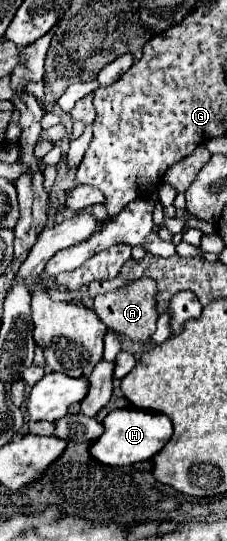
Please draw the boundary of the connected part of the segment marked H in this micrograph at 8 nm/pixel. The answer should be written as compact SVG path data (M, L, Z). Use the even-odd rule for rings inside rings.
M117 409L111 411L103 421L103 435L97 439L97 443L91 445L91 451L95 459L101 459L101 463L109 463L111 467L117 465L133 465L139 461L147 461L155 457L165 443L173 435L173 423L163 413L151 413L143 409Z

